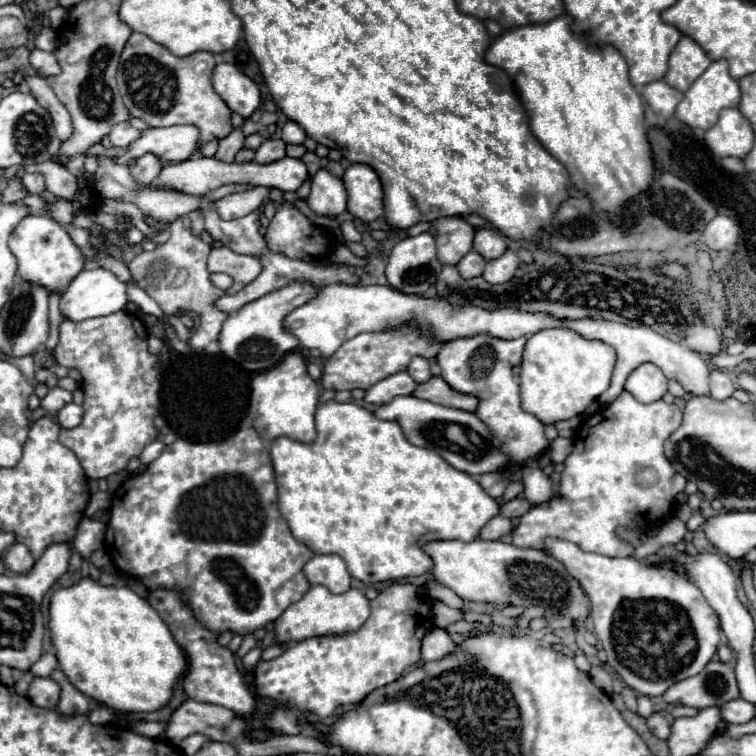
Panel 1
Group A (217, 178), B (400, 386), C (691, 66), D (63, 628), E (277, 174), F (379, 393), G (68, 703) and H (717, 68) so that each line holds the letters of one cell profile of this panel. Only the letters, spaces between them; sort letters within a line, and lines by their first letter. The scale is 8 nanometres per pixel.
A E
B F
C
D
G
H

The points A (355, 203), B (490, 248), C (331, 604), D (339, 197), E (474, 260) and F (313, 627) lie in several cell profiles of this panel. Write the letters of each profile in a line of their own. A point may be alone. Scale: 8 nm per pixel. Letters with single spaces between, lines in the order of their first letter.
A
B
C F
D
E

